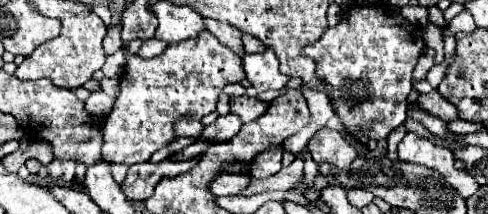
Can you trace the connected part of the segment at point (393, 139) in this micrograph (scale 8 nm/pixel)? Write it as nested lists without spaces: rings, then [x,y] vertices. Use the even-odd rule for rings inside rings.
[[[402,124],[399,127],[397,127],[387,138],[388,142],[388,153],[387,157],[390,160],[393,160],[393,162],[398,161],[398,155],[397,155],[397,146],[399,142],[403,139],[405,134],[407,133],[405,126]]]

